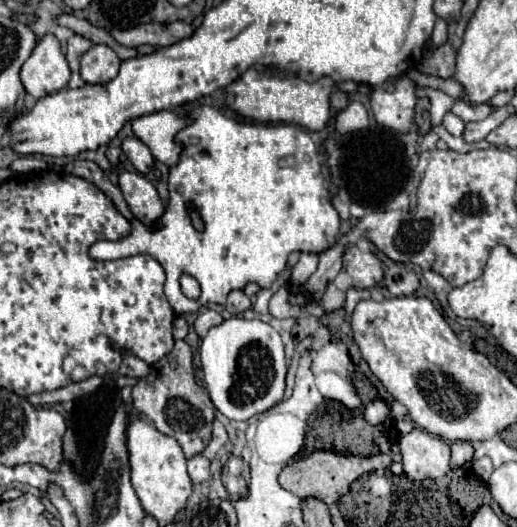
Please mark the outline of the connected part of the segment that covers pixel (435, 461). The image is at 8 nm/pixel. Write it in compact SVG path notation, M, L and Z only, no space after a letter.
M413 428L399 440L403 474L411 480L441 478L451 468L449 444L439 436L425 432L423 428Z

